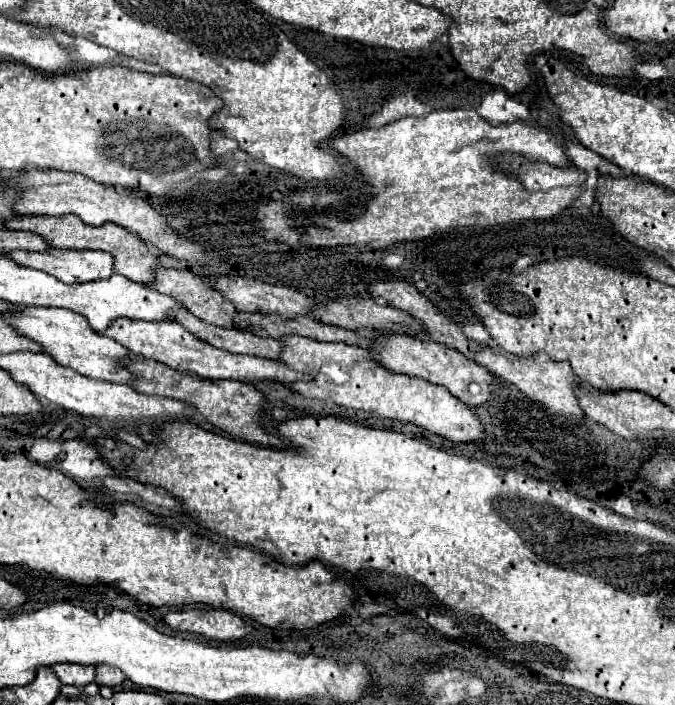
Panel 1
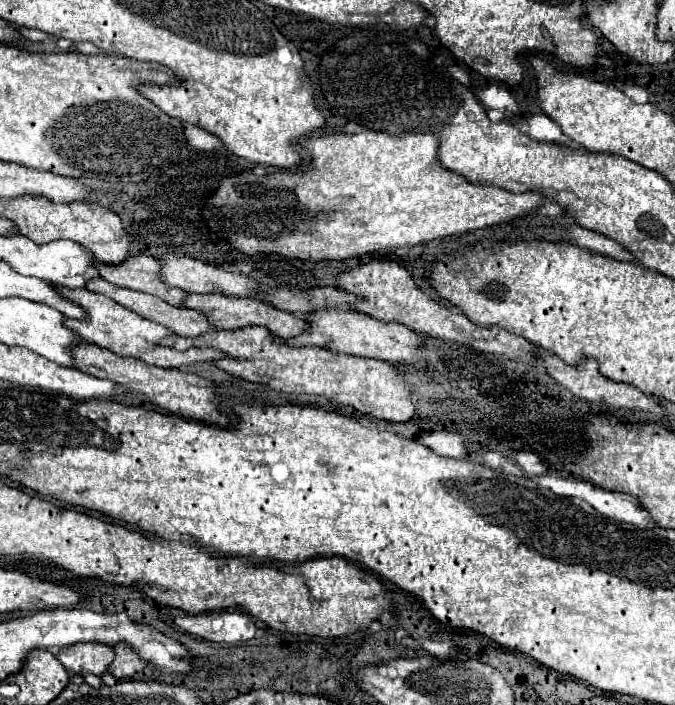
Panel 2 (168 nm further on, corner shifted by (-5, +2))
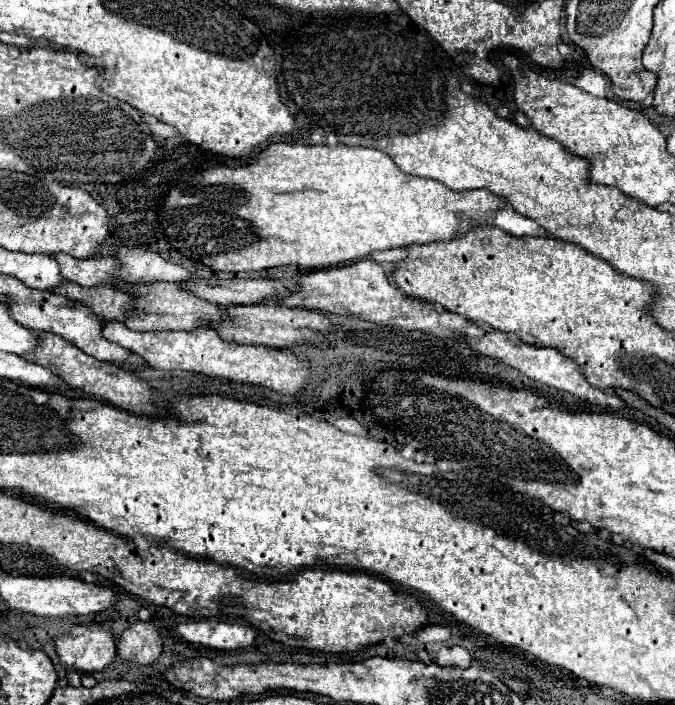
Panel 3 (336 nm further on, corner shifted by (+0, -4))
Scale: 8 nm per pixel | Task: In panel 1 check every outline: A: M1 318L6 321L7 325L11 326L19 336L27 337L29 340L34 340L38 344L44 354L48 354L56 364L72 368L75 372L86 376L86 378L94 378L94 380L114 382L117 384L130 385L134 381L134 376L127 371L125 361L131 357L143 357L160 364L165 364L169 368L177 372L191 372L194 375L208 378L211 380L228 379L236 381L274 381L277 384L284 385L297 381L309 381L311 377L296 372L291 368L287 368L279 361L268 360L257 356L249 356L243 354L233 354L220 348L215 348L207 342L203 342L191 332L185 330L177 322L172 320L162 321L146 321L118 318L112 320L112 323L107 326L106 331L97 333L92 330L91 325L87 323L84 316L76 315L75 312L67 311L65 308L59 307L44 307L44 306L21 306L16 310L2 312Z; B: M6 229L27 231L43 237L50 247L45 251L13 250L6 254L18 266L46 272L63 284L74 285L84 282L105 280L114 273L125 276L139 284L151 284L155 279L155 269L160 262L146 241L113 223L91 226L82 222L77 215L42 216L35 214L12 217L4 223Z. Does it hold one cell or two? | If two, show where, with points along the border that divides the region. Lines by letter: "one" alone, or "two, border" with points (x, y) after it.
A: two, border (100, 335), (106, 335), (120, 343), (126, 349), (129, 356)
B: two, border (50, 248), (98, 249), (106, 251), (112, 259), (112, 269), (114, 272)

